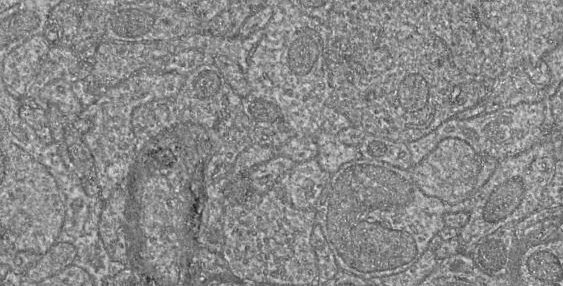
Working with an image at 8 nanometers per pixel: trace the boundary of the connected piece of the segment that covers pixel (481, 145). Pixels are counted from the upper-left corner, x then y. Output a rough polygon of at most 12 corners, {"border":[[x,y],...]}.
{"border":[[519,103],[450,118],[406,143],[412,166],[443,139],[481,157],[477,191],[498,161],[546,137],[545,105]]}

